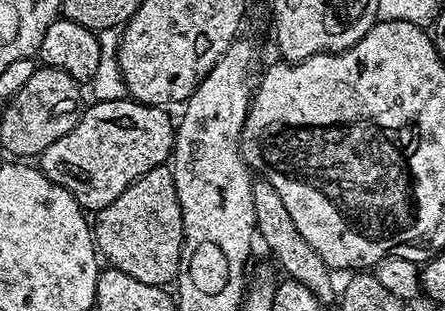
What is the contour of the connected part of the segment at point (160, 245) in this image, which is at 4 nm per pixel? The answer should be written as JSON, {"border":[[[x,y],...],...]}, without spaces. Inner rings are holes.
{"border":[[[168,164],[147,171],[147,175],[131,183],[115,203],[100,210],[96,217],[93,240],[98,254],[104,260],[106,257],[112,268],[139,279],[139,283],[169,287],[176,282],[183,247],[183,215],[173,171]]]}

